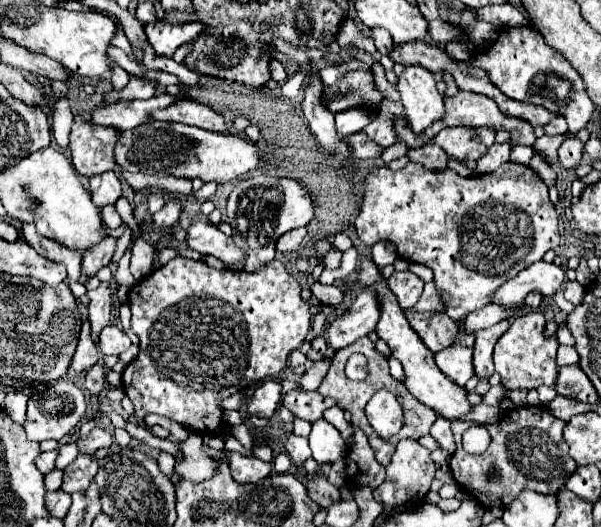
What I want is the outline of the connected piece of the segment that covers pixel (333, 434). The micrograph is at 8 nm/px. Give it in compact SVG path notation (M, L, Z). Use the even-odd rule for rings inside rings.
M325 420L313 422L313 430L309 434L309 448L313 452L313 460L321 466L333 464L335 460L345 456L345 442L339 430Z

